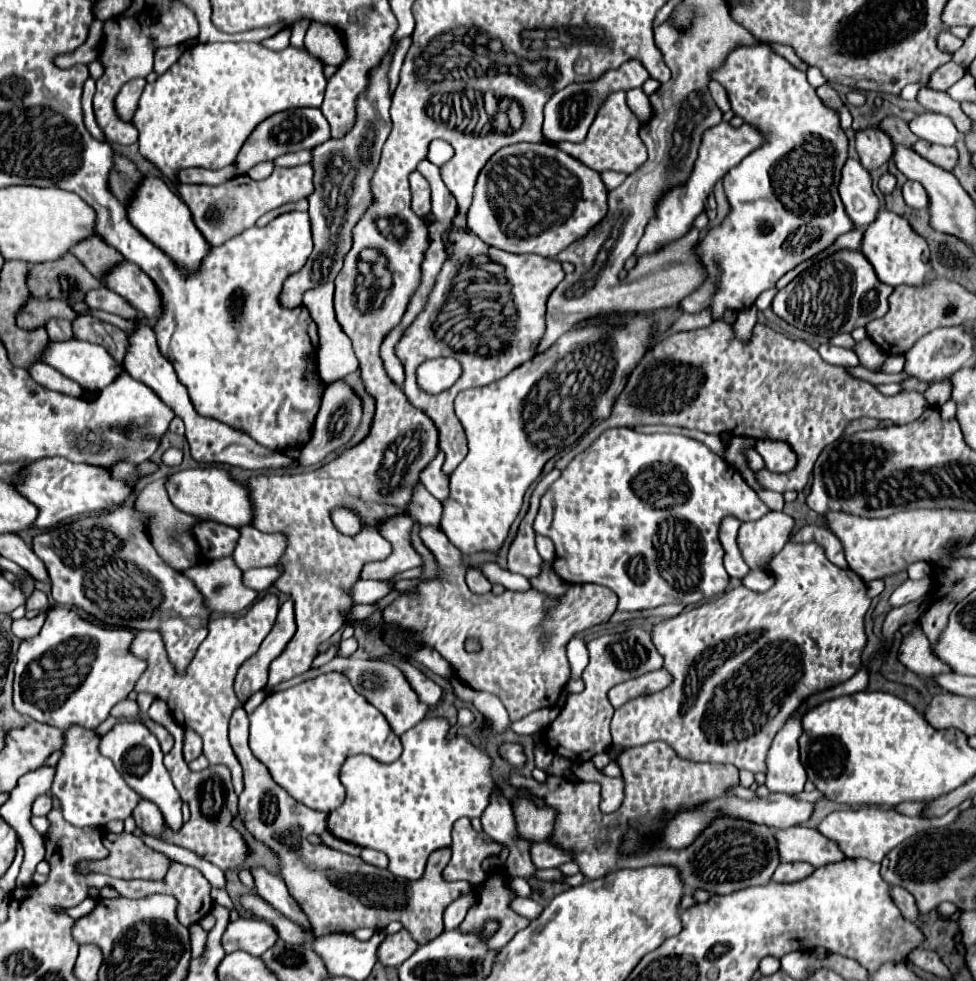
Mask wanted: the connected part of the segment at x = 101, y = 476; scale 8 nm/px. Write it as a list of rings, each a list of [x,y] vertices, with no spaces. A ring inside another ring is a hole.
[[[63,457],[35,461],[27,469],[23,483],[19,483],[15,489],[21,495],[25,495],[31,503],[37,505],[39,517],[37,517],[35,527],[41,527],[41,529],[55,527],[61,521],[67,521],[71,517],[77,517],[89,511],[103,511],[109,507],[119,507],[135,493],[133,485],[129,485],[123,479],[115,479],[109,469],[87,465],[87,463],[73,463]]]

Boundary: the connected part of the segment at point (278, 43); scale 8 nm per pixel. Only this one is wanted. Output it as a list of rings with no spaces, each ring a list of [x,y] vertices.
[[[281,29],[277,35],[269,37],[269,39],[263,39],[261,45],[271,49],[271,51],[283,51],[285,47],[289,47],[289,35],[291,35],[291,29]]]

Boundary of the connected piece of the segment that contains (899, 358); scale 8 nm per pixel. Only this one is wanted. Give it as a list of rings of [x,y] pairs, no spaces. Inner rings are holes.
[[[888,355],[887,363],[883,365],[885,373],[901,373],[904,370],[904,355]]]

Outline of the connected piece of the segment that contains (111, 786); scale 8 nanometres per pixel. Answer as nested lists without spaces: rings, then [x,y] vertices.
[[[69,727],[63,737],[61,759],[55,765],[55,779],[51,785],[51,793],[61,803],[63,819],[75,827],[105,827],[113,819],[125,821],[141,797],[123,781],[111,759],[99,753],[101,735],[93,729]]]

